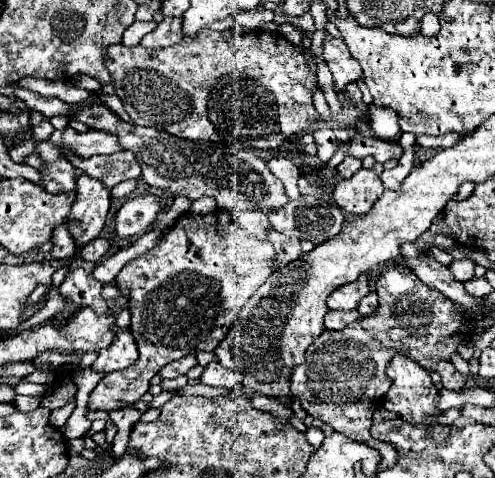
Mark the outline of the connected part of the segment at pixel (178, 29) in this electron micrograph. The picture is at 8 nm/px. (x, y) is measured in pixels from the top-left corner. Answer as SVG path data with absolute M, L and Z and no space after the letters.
M164 18L150 34L140 40L140 44L146 48L174 46L182 40L182 36L182 18Z

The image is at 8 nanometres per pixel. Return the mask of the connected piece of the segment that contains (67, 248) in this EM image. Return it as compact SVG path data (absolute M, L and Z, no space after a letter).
M62 224L62 226L58 226L54 230L52 244L54 244L54 248L50 250L50 258L54 258L54 260L68 260L76 252L76 244L74 244L74 240L72 240L66 224Z

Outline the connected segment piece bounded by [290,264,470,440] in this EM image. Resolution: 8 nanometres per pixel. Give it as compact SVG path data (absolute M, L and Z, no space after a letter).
M402 264L384 266L376 290L380 302L376 314L360 318L338 332L324 330L308 348L306 362L292 374L290 392L300 400L302 408L336 432L340 432L340 420L344 418L344 432L340 434L352 440L370 436L374 410L374 402L370 400L380 400L392 386L392 380L386 376L386 368L394 358L392 350L414 358L414 362L428 372L438 372L446 390L458 392L466 384L466 376L454 368L450 356L456 352L458 344L470 336L470 318L458 312L454 302L444 298L438 290L420 282L410 268L402 268Z

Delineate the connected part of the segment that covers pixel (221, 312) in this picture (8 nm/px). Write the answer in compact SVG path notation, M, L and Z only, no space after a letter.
M214 210L210 214L184 214L180 216L158 240L158 244L142 254L136 260L130 260L120 274L116 276L116 284L120 290L128 290L128 308L132 314L130 332L138 344L140 358L126 370L106 374L100 384L90 392L88 410L104 410L112 412L122 406L130 406L138 402L138 398L148 392L150 380L154 374L162 370L162 366L184 358L188 354L196 354L200 350L212 352L220 340L228 334L238 312L244 308L246 300L266 282L268 274L272 274L274 248L270 242L254 240L246 230L238 224L238 210Z

